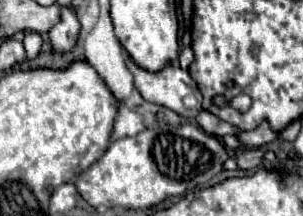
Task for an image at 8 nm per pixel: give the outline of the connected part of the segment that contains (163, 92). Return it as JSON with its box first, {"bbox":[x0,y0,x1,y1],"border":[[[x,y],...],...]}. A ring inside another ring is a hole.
{"bbox":[123,50,201,118],"border":[[[123,50],[127,68],[133,74],[133,82],[135,88],[141,92],[141,96],[147,102],[165,106],[185,118],[195,118],[201,110],[201,94],[195,86],[195,82],[191,80],[187,70],[181,70],[177,64],[167,64],[165,68],[157,70],[157,72],[149,72],[141,66],[137,66],[133,62],[133,58]],[[185,96],[195,96],[197,98],[197,106],[195,108],[187,108],[183,104]]]}

